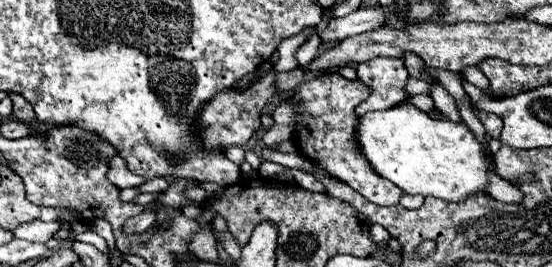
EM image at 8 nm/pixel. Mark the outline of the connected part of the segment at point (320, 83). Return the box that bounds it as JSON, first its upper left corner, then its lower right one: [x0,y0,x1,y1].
[290,71,402,207]

